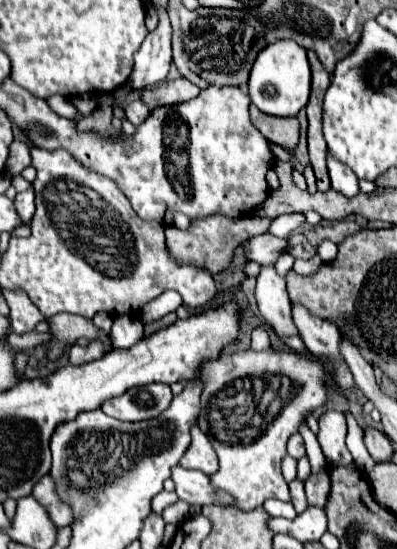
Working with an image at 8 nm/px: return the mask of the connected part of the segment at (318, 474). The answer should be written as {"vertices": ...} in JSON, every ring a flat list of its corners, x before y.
{"vertices":[[301,426,301,436,305,440,307,446,307,458,311,462,311,476,305,482,305,494,307,494,307,502,311,506,323,508,327,504,327,496,329,496,329,488,331,488,331,478,327,472,327,462,325,456,321,454,317,436,309,430,309,426]]}

